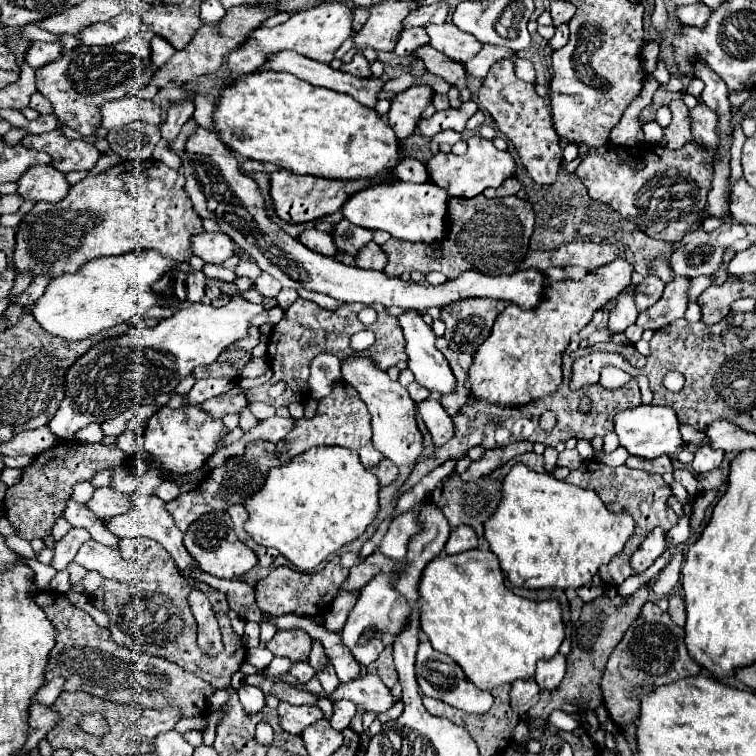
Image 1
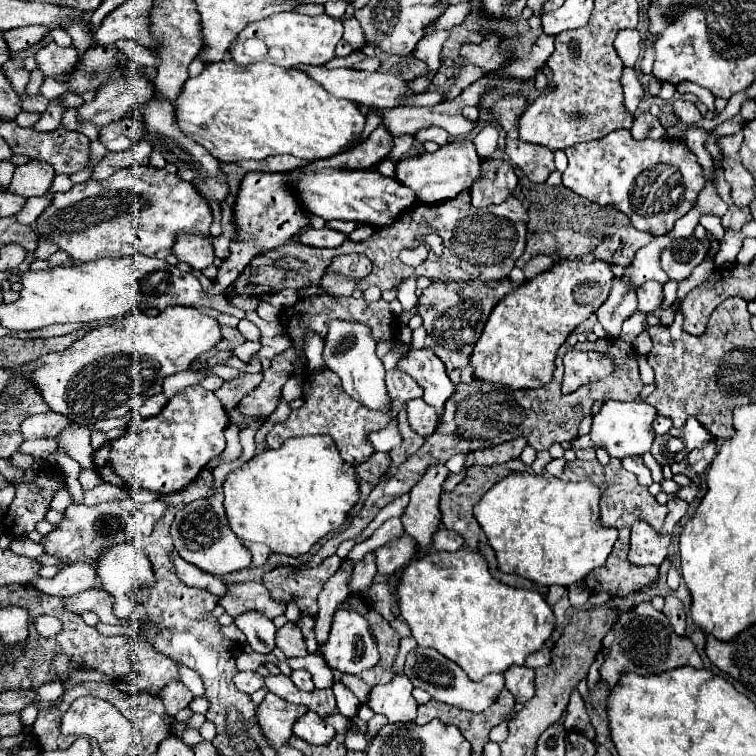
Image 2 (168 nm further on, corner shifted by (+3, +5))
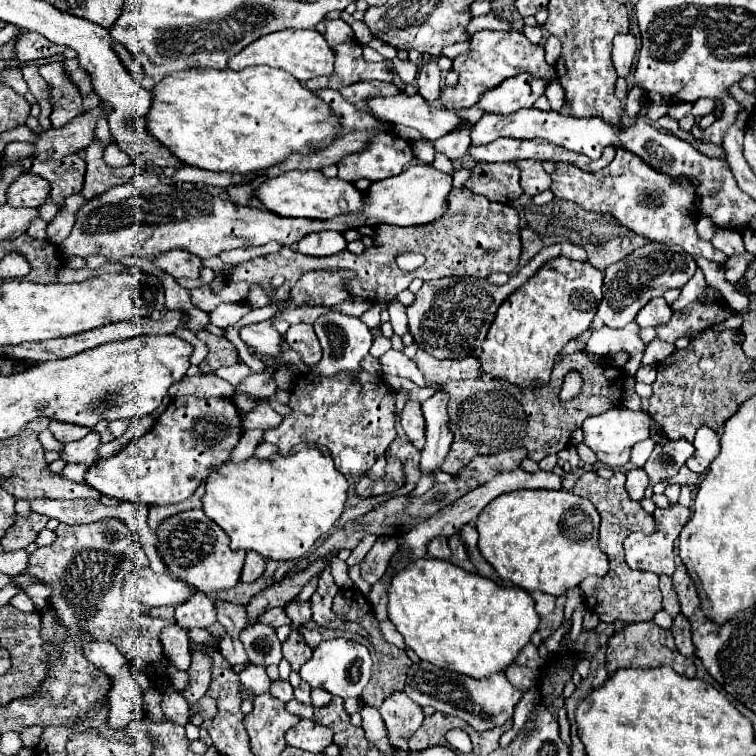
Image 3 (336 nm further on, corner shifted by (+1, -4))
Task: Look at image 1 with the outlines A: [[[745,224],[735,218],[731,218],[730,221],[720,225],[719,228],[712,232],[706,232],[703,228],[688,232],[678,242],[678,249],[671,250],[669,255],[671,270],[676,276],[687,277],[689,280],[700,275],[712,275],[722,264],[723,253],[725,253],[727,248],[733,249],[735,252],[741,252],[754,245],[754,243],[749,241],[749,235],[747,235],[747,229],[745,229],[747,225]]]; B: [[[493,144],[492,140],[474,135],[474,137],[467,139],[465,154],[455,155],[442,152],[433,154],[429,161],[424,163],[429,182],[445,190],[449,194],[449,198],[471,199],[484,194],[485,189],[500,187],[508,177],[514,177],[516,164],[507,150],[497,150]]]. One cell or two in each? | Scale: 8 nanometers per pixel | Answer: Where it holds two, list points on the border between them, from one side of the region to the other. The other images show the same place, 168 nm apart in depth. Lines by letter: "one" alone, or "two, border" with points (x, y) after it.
A: one
B: one

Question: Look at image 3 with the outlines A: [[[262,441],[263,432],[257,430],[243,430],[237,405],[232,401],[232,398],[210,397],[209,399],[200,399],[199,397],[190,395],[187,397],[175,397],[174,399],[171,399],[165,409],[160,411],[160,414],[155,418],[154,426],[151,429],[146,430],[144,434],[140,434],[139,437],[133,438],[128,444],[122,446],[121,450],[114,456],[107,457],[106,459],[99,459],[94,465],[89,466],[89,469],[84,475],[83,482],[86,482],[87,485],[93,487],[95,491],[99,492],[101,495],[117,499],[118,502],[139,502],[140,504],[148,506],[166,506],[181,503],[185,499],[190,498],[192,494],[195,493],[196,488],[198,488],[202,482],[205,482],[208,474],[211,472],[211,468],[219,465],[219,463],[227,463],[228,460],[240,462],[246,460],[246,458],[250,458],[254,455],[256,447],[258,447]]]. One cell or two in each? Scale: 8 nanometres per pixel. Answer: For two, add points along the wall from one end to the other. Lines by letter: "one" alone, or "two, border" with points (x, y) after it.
A: two, border (243, 430), (230, 453), (229, 459)

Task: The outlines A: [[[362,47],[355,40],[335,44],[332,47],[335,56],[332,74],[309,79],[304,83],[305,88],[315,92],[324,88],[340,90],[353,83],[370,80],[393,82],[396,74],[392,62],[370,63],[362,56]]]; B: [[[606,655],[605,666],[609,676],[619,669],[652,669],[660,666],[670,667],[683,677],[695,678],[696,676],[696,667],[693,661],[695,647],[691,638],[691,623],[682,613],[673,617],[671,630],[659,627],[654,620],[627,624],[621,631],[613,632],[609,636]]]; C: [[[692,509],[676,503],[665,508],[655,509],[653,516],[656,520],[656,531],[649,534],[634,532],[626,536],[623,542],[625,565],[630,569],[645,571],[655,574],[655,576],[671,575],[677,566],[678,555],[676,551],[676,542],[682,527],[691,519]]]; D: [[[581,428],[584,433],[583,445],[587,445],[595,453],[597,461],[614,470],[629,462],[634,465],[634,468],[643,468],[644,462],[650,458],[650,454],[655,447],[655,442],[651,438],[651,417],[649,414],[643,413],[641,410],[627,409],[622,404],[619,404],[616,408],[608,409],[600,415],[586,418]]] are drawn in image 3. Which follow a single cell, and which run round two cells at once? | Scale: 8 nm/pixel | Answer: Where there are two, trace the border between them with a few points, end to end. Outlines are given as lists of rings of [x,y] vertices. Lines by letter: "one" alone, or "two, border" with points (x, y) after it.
A: one
B: two, border (671, 630), (671, 635), (677, 649), (685, 656), (692, 658)
C: one
D: two, border (650, 438), (639, 440), (631, 448), (629, 461)

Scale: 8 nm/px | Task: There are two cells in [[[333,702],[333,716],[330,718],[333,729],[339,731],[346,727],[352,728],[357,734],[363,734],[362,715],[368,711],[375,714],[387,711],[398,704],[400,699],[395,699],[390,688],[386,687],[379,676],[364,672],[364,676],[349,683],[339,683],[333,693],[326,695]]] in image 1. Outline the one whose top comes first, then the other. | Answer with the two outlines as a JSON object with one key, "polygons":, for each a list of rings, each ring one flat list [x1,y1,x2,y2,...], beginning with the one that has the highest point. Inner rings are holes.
{"polygons":[[[364,672,364,676,349,683,339,683,333,693,326,695,329,701,348,700,356,705,356,715,351,718,349,728,363,734,362,715,368,711,375,714,387,711,398,704,390,688,386,687,379,676]],[[348,700,337,701,333,703,332,715,330,722,333,729,345,730,349,727,351,718,356,715,356,705]]]}

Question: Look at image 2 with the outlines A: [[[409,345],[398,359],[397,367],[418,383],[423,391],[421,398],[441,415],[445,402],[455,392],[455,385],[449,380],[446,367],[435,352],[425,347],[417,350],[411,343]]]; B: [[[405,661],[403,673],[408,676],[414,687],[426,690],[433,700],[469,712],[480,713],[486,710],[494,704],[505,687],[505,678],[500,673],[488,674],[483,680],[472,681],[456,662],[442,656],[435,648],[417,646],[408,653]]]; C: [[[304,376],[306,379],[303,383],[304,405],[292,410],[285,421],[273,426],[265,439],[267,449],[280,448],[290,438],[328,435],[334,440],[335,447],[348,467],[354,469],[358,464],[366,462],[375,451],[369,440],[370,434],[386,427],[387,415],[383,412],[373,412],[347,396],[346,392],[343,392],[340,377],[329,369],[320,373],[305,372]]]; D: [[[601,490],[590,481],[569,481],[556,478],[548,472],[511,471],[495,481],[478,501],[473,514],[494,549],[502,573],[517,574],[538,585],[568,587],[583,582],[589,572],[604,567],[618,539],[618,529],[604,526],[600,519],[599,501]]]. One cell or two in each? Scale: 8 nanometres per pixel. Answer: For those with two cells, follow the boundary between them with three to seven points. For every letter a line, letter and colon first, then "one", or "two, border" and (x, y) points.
A: one
B: one
C: one
D: one

